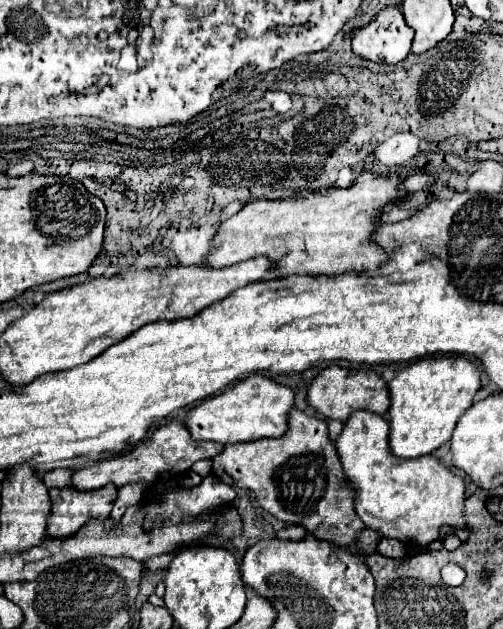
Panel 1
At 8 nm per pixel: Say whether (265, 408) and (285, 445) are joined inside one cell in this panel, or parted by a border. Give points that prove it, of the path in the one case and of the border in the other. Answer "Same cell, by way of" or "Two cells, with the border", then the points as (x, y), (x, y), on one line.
Two cells, with the border (224, 445), (253, 442), (262, 438), (280, 438), (288, 429), (287, 415), (294, 407)

